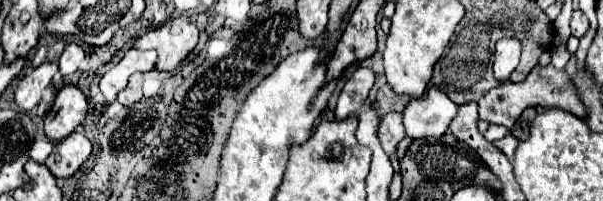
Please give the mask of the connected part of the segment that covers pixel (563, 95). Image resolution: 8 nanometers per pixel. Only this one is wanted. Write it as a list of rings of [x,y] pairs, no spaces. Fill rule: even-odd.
[[[553,65],[547,67],[535,67],[525,81],[521,83],[501,83],[497,87],[493,87],[493,91],[487,91],[487,95],[483,95],[483,99],[479,99],[479,119],[485,119],[489,123],[497,123],[497,125],[505,125],[507,129],[511,129],[515,125],[515,121],[521,117],[521,113],[527,107],[561,107],[565,111],[571,111],[573,115],[579,115],[581,119],[587,117],[587,107],[583,107],[583,101],[579,99],[579,93],[575,91],[575,83],[573,77],[567,75],[565,69],[555,69]]]

